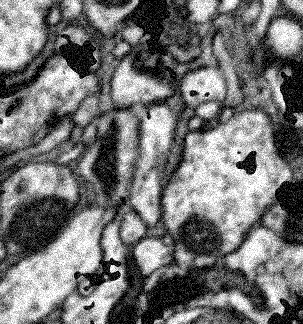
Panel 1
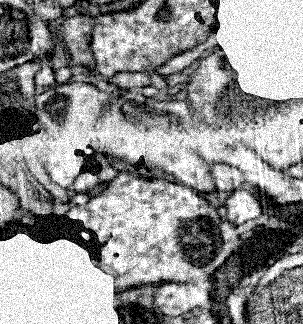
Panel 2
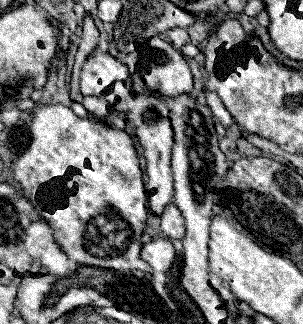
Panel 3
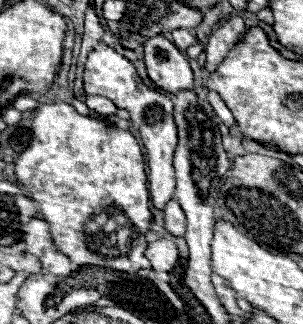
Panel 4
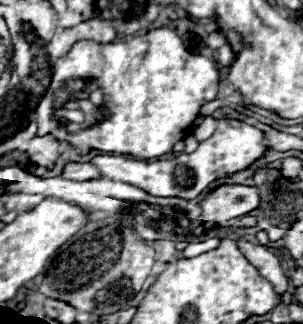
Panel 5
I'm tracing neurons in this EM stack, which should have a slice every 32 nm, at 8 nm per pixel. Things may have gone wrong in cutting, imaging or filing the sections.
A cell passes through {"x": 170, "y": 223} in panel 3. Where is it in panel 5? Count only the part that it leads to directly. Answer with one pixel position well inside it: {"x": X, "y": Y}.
{"x": 80, "y": 172}

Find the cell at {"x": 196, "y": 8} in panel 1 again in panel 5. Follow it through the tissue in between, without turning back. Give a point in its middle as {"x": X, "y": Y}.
{"x": 291, "y": 167}

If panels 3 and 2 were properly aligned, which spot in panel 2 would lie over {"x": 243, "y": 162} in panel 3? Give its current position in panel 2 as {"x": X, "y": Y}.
{"x": 189, "y": 84}

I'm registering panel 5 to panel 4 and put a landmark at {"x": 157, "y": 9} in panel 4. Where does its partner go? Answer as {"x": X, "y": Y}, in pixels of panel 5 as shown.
{"x": 282, "y": 205}

